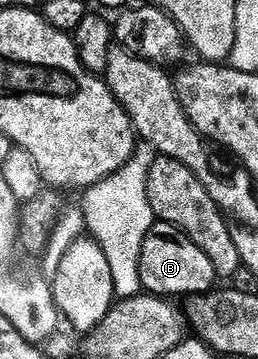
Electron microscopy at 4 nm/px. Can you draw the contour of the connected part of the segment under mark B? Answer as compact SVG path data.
M154 221L143 240L143 252L139 256L139 276L142 287L154 296L208 294L219 282L211 260L203 256L202 250L179 228L158 221Z

